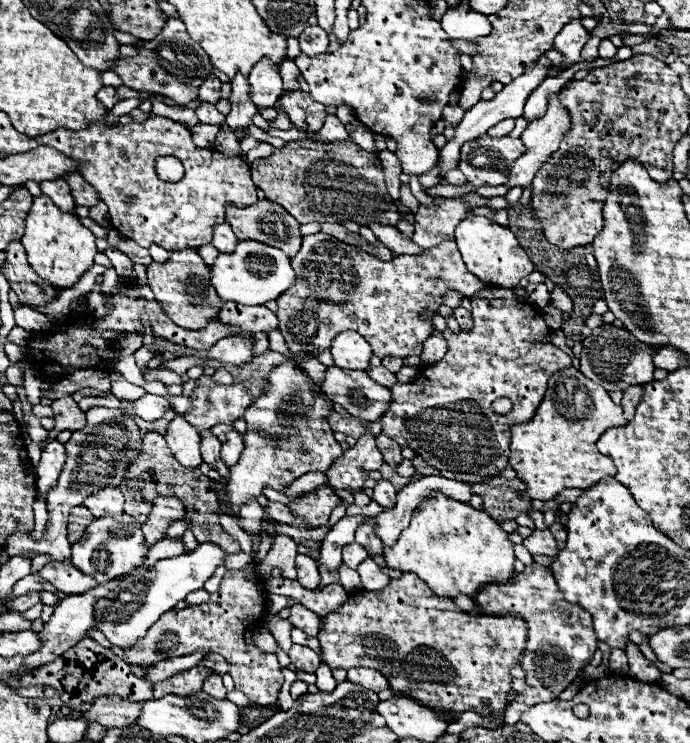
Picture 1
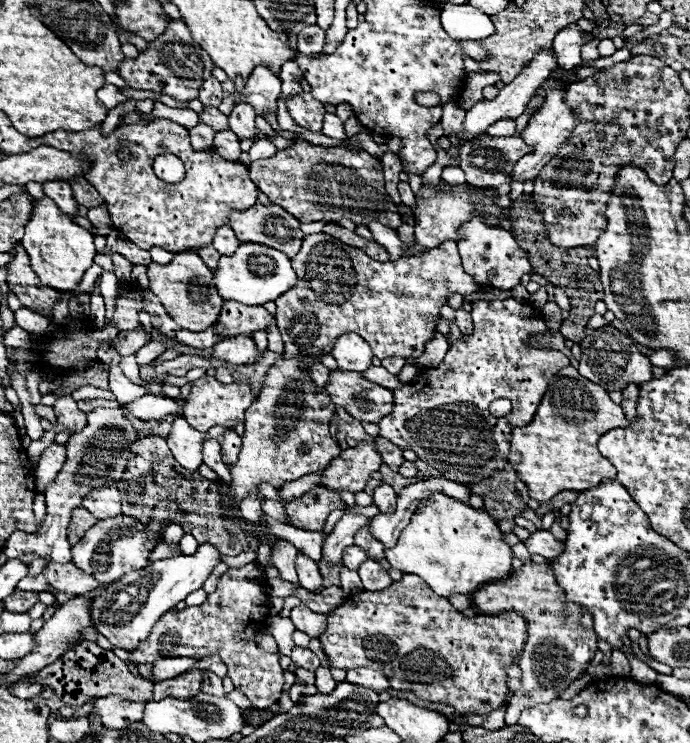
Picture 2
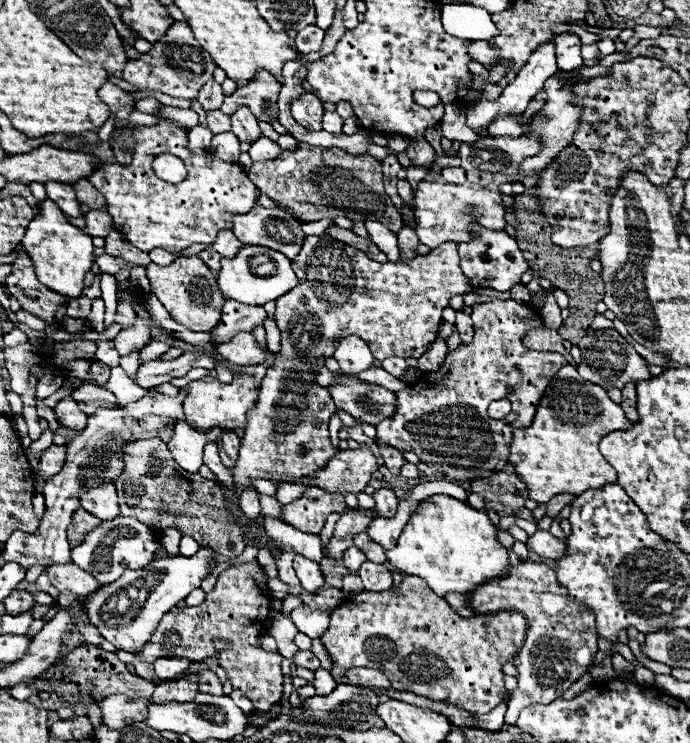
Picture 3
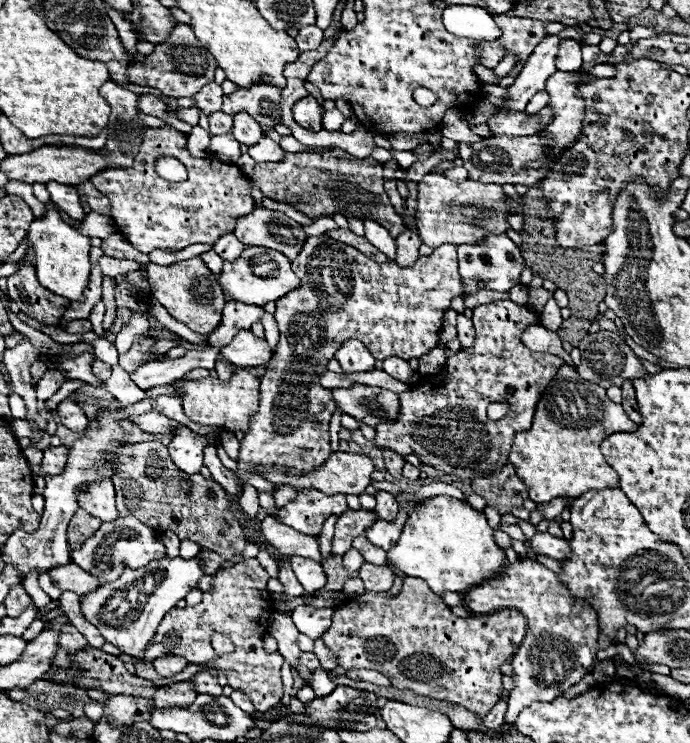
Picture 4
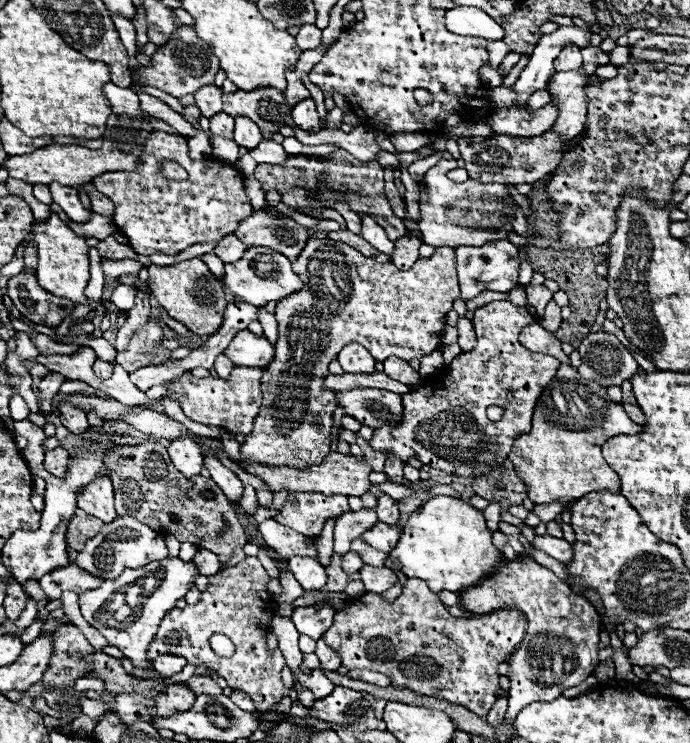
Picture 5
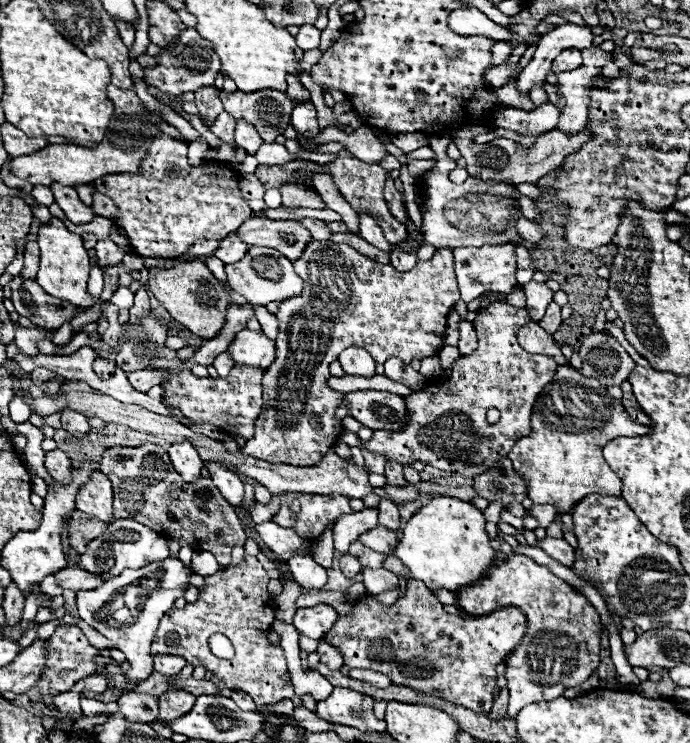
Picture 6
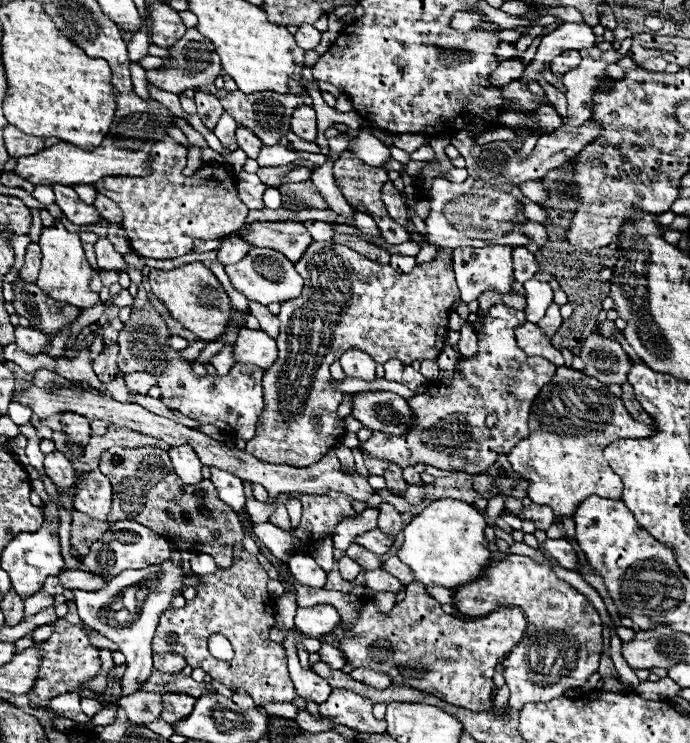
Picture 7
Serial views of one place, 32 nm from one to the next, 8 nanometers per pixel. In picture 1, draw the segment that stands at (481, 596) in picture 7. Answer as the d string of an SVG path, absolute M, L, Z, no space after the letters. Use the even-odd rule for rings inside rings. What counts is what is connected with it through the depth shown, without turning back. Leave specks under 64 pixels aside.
M540 564L524 566L524 572L514 574L512 580L504 584L488 584L474 596L476 606L484 614L504 614L512 612L526 620L528 642L520 666L524 668L524 690L516 692L504 712L504 724L514 726L520 720L524 708L540 702L556 700L584 670L596 652L596 632L592 628L592 616L576 604L568 604L554 582L552 570Z

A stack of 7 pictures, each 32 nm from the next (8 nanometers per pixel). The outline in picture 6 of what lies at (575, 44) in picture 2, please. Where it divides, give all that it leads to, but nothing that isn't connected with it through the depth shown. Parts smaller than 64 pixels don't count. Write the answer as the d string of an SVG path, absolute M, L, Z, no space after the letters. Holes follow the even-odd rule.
M568 48L568 50L564 50L560 56L556 56L556 60L552 62L552 72L554 72L554 74L560 74L560 72L566 72L566 70L578 68L580 64L582 64L580 50Z

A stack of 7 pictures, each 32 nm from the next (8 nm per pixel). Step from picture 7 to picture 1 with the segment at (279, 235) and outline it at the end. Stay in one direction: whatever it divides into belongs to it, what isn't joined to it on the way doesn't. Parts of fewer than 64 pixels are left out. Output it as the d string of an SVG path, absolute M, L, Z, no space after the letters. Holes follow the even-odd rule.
M258 200L256 204L252 204L248 208L232 208L232 206L228 206L226 208L226 220L232 226L232 230L236 232L238 240L256 240L256 242L268 244L272 248L280 248L290 258L296 256L296 252L300 250L300 242L302 242L300 224L284 208L280 208L276 202Z

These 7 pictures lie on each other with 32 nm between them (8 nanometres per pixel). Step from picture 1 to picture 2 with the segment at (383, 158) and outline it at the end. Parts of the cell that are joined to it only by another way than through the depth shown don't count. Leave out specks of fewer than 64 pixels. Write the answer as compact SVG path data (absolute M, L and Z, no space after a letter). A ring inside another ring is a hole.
M386 152L386 154L382 156L382 166L384 166L386 192L390 194L390 198L392 198L392 202L394 202L394 204L402 204L400 194L398 194L398 188L396 188L396 186L398 186L398 182L400 182L398 174L402 172L402 164L400 164L398 154L394 154L394 152Z

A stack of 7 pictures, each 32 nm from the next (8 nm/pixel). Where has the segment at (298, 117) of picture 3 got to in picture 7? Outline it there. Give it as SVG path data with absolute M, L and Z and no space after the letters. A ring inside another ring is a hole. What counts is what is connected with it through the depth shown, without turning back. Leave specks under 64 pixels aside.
M300 106L292 114L292 132L306 142L316 140L316 112L310 106Z

